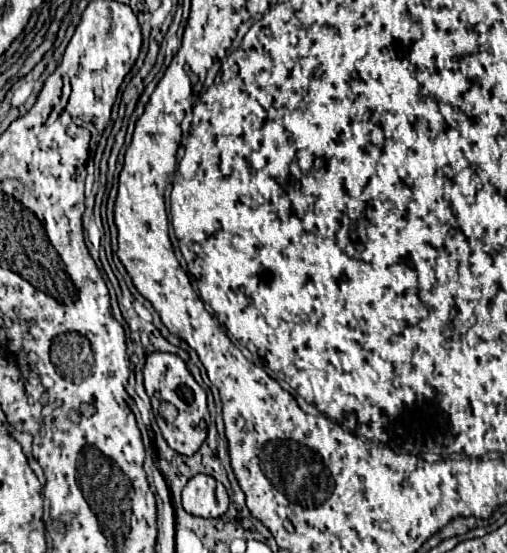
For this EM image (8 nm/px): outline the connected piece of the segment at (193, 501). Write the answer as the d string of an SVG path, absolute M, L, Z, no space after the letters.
M197 474L183 488L183 508L201 518L219 518L229 506L229 496L213 476Z

